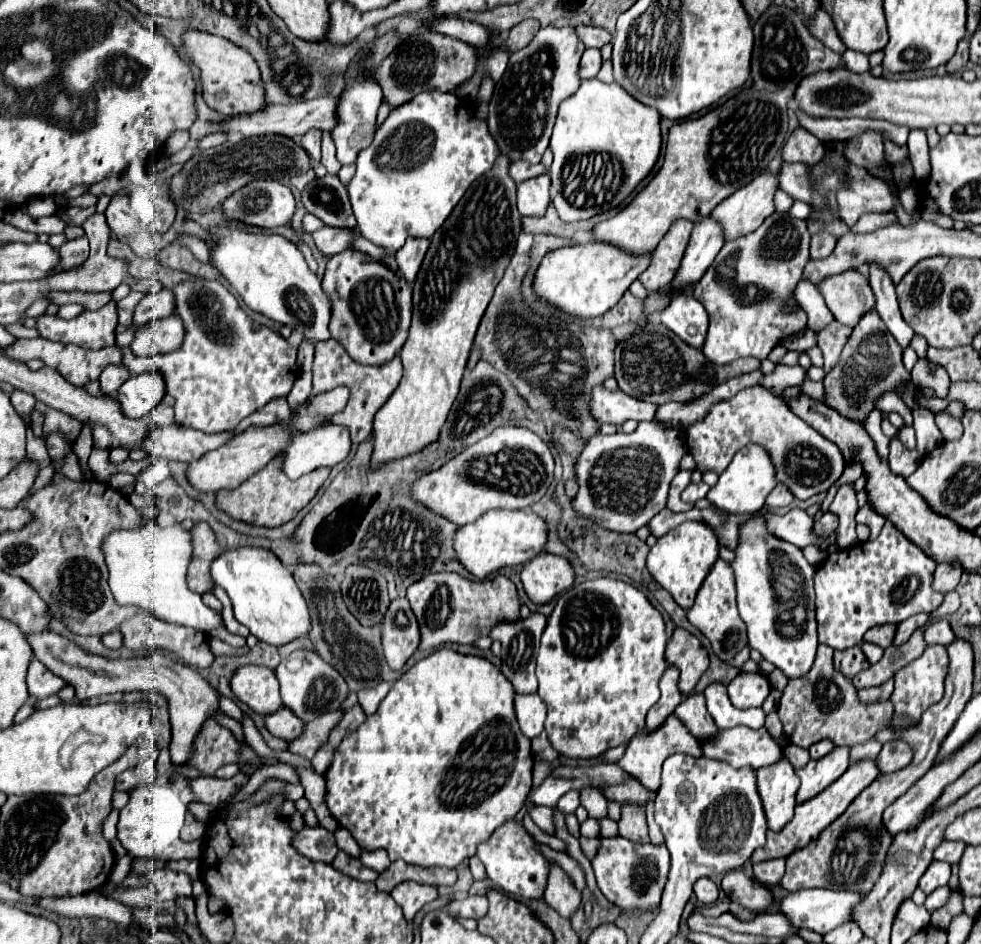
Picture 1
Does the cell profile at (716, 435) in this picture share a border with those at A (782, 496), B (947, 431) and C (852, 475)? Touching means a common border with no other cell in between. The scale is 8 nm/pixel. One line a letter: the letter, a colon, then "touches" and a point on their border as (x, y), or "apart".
A: touches (787, 488)
B: apart
C: touches (840, 475)

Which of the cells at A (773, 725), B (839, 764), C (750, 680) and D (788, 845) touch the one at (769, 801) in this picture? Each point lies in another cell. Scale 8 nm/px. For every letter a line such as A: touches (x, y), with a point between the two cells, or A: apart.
A: apart
B: touches (798, 787)
C: apart
D: touches (786, 823)

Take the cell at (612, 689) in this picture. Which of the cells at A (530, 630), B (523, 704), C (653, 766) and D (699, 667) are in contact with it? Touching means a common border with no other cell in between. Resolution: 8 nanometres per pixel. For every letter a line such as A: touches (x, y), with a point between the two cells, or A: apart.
A: touches (538, 653)
B: touches (546, 709)
C: touches (634, 735)
D: touches (664, 653)

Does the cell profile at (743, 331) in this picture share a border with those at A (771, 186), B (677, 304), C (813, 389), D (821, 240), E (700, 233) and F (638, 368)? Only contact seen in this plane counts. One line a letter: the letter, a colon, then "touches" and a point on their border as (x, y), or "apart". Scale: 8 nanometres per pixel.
A: touches (753, 230)
B: touches (706, 312)
C: apart
D: touches (809, 247)
E: touches (709, 266)
F: touches (729, 362)

